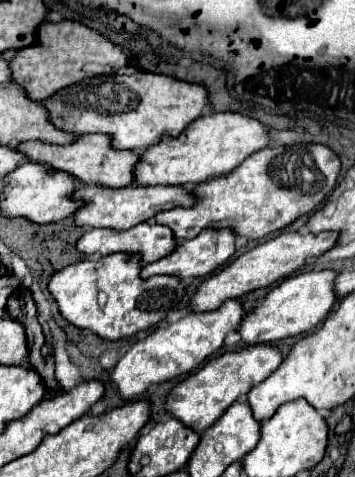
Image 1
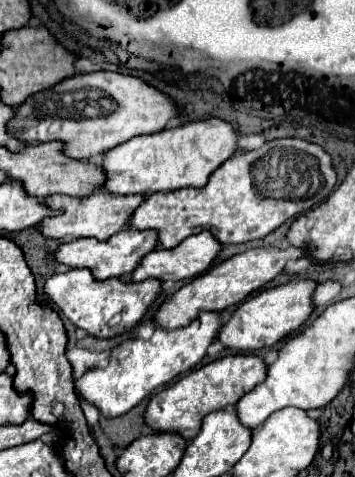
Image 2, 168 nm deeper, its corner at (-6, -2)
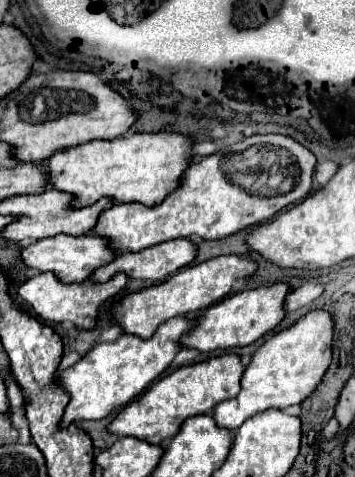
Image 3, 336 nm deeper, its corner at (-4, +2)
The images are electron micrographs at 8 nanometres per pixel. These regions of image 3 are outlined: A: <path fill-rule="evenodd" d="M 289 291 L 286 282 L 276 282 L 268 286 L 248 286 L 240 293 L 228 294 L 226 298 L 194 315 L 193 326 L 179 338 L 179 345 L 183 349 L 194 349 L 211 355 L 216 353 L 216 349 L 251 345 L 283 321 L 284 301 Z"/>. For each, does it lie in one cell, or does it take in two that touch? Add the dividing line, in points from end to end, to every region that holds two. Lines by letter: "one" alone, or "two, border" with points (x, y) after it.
A: one

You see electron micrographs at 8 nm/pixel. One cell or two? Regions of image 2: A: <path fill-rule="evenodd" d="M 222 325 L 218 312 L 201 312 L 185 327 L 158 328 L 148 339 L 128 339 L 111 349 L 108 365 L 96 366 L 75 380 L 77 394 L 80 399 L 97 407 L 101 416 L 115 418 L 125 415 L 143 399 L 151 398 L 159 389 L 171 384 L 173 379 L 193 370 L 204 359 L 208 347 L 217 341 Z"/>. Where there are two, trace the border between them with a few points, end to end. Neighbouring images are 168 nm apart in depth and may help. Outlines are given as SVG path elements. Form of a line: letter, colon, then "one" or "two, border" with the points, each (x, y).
A: one

